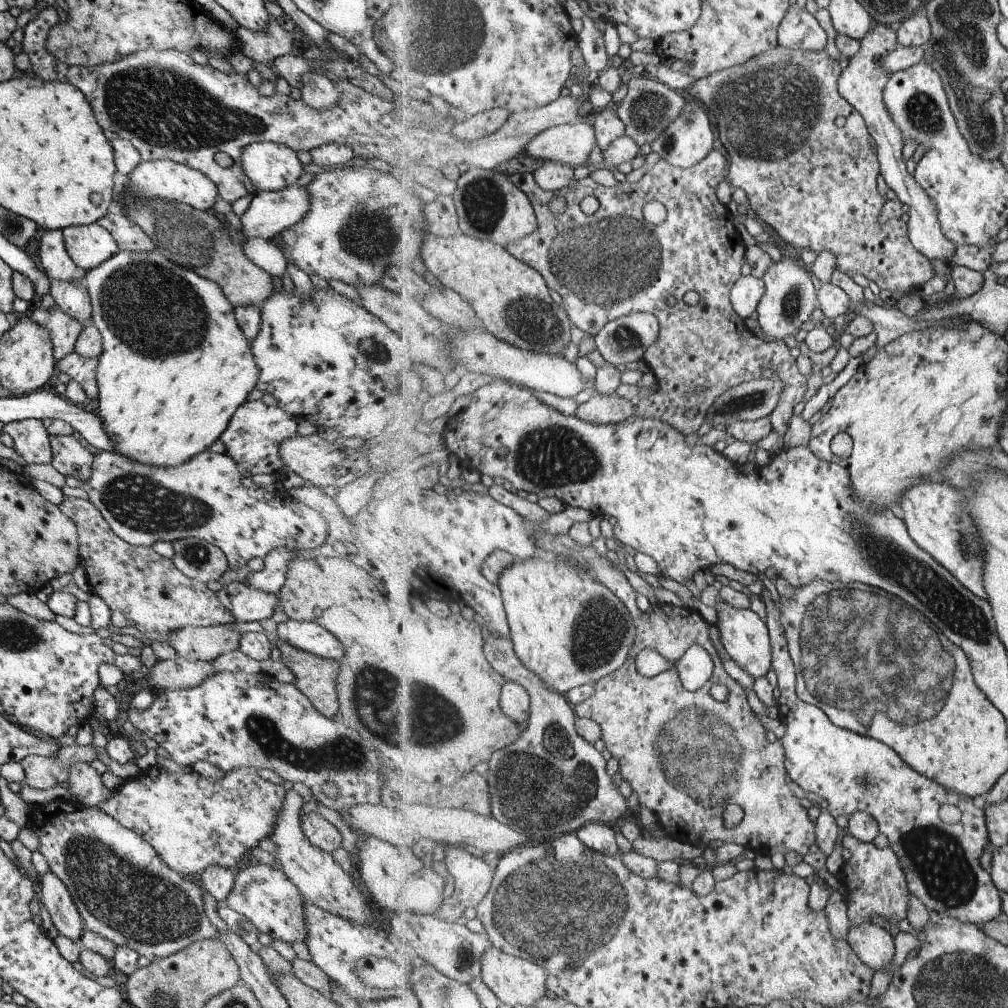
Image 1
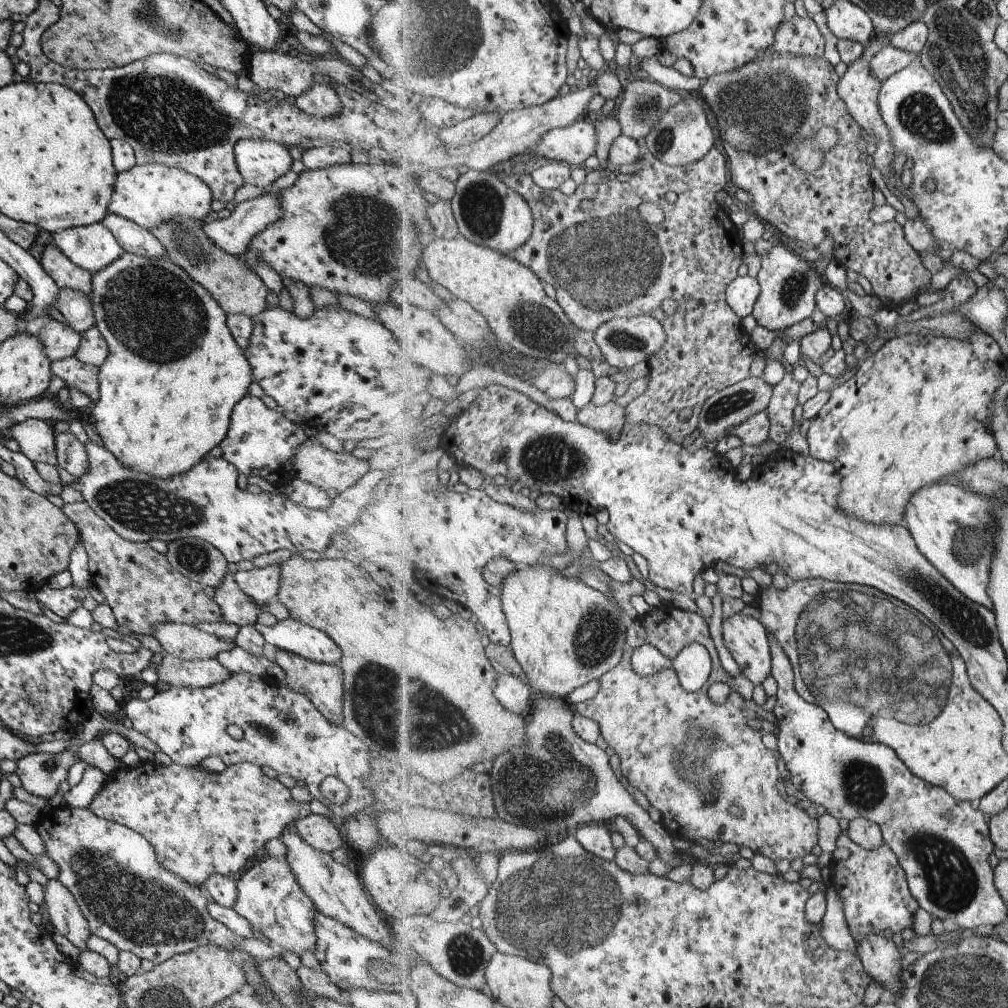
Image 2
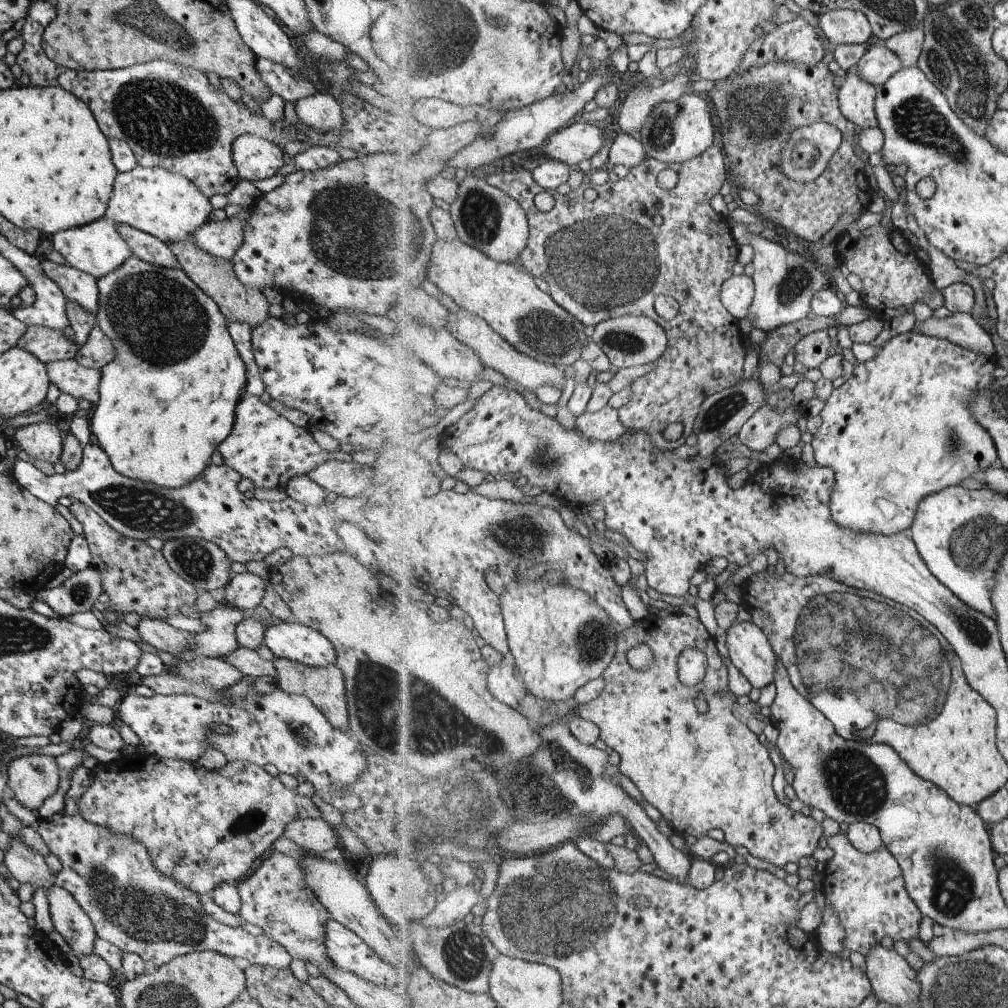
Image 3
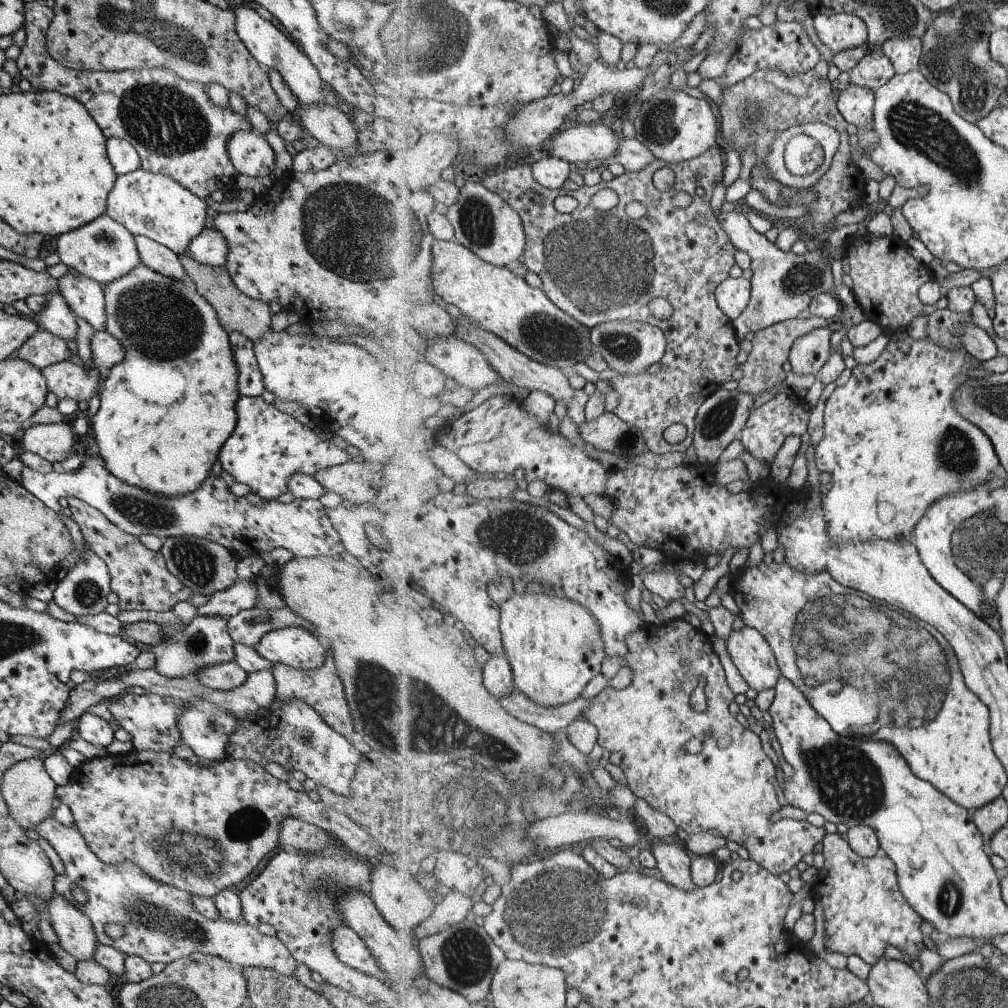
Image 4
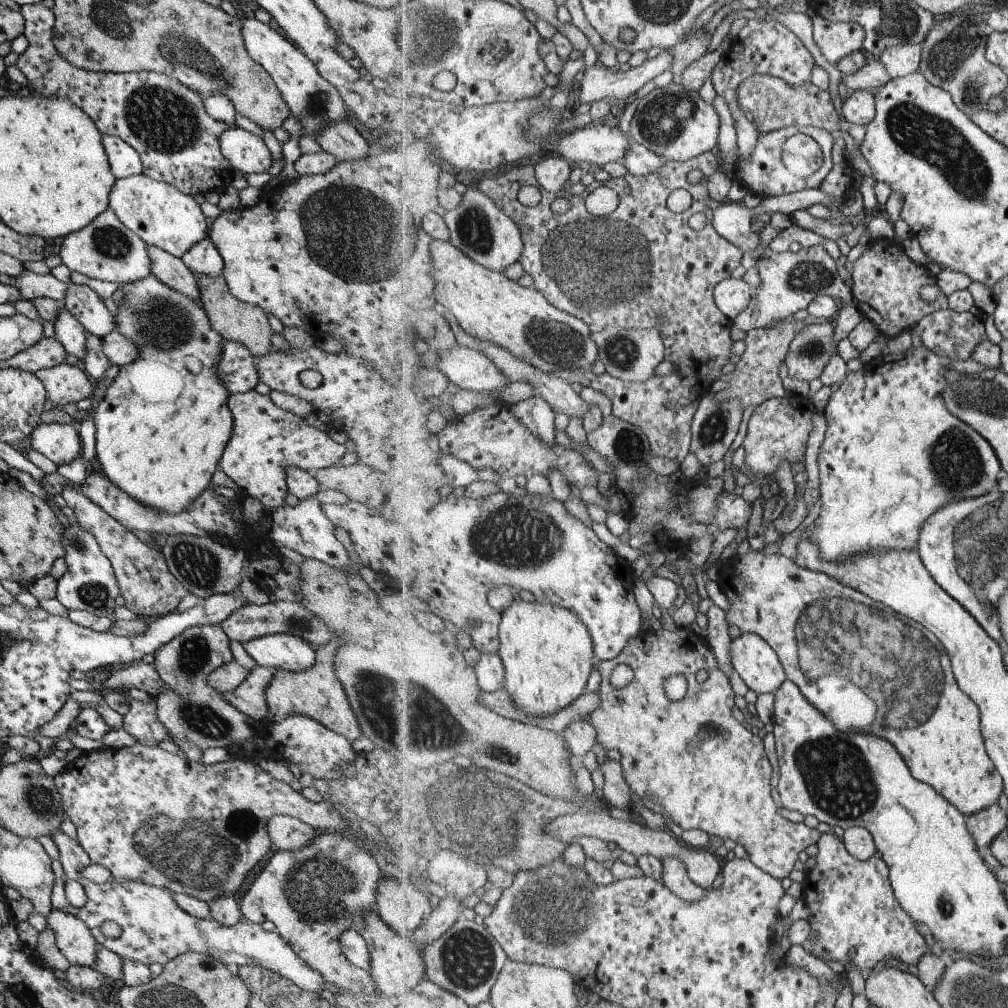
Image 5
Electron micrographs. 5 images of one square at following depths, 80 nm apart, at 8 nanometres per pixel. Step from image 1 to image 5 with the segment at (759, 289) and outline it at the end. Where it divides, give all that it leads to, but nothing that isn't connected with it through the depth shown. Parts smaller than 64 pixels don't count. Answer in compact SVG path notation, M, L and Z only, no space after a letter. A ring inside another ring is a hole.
M741 279L723 280L714 291L717 307L733 322L750 306L754 297L751 286Z

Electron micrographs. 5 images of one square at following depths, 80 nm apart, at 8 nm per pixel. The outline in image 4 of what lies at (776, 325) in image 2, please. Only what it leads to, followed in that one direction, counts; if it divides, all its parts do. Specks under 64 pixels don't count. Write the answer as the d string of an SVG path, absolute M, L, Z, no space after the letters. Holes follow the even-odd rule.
M738 211L722 212L718 214L718 219L734 246L750 256L751 269L754 271L750 306L733 321L738 341L744 340L745 334L750 331L766 330L797 318L803 310L810 309L811 302L819 294L834 294L843 306L850 309L859 306L852 288L835 284L835 276L831 272L832 260L827 258L824 247L807 251L801 256L793 252L783 252L773 242L769 242L764 234L759 234L755 228L751 228L747 216Z

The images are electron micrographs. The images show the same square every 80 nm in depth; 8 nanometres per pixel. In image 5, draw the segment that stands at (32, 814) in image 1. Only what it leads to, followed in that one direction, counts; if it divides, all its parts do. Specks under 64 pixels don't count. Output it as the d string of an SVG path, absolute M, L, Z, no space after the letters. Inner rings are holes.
M61 831L50 836L59 851L59 863L65 877L76 881L83 888L86 901L83 906L75 908L67 902L64 895L62 878L55 878L50 893L51 910L59 910L81 920L95 943L107 948L119 958L141 962L145 966L170 962L185 952L202 953L223 965L235 964L238 968L244 965L256 965L271 970L283 978L287 978L297 988L313 994L325 990L326 983L319 972L307 966L299 956L274 931L265 932L261 926L251 922L237 922L235 926L223 926L215 920L193 918L179 910L173 902L173 893L155 886L147 886L141 882L124 884L94 884L79 876L79 869L91 864L81 846ZM104 922L115 922L121 932L117 938L107 938L101 932Z

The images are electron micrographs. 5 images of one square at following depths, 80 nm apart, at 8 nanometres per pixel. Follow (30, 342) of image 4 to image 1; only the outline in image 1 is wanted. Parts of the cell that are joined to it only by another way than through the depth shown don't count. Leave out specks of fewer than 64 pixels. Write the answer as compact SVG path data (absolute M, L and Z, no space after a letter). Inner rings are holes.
M57 305L49 309L34 308L29 318L49 333L55 361L73 351L76 338L83 327L78 320L65 314Z

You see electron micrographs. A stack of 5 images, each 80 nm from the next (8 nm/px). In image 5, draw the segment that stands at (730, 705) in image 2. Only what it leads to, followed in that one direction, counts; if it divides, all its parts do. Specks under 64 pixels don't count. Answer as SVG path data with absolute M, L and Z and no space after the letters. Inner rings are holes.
M678 628L675 630L661 630L660 633L655 633L651 629L645 629L637 638L633 638L629 644L627 644L626 650L618 658L612 660L605 660L597 662L597 671L602 675L602 686L600 687L601 706L597 710L593 711L593 714L589 717L589 722L595 726L598 731L598 744L605 750L616 749L621 754L620 762L624 771L624 776L630 790L640 797L647 797L652 801L656 801L663 808L670 820L681 827L683 830L698 829L705 832L708 836L719 836L721 839L730 839L735 843L744 846L747 857L763 872L771 874L773 878L777 878L782 881L783 878L788 878L789 874L793 872L797 860L799 860L799 854L809 848L812 844L817 845L818 840L822 838L822 832L817 828L809 828L807 824L795 824L783 818L779 814L779 806L775 802L776 790L771 786L771 778L773 778L773 766L767 758L767 752L765 752L765 746L761 736L757 736L747 730L741 722L739 722L737 713L738 710L735 706L735 692L733 691L730 678L719 670L719 662L715 658L715 654L711 652L711 648L707 639L703 635L697 635L693 630L687 630L687 628ZM624 664L630 667L634 672L634 679L625 688L614 688L613 684L609 682L611 680L611 674L615 670L615 666ZM699 669L705 669L709 672L709 677L705 682L696 682L695 674ZM677 674L685 674L687 680L689 680L689 692L683 700L679 702L673 702L669 700L667 692L665 692L665 682L671 678L671 676L677 676Z

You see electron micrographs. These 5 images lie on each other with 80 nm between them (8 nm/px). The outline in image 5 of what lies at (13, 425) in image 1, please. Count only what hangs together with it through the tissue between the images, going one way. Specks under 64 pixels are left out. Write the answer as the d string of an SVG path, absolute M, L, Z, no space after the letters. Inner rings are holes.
M41 424L31 432L31 449L56 466L69 464L81 456L81 440L77 425Z

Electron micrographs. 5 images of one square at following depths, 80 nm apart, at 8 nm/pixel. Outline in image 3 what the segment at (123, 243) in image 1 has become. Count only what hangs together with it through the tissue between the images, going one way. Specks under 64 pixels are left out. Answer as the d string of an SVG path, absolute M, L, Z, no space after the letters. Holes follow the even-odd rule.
M113 223L123 242L137 258L150 262L152 265L160 267L177 267L177 262L169 247L162 243L157 237L141 232L139 229L124 225L123 223Z

